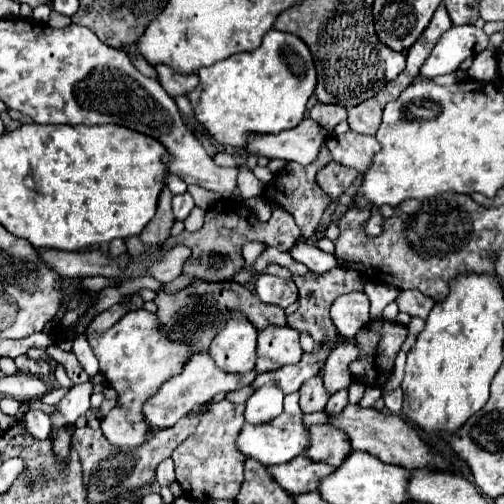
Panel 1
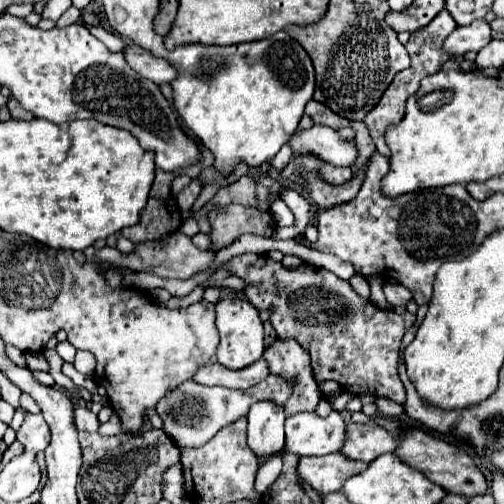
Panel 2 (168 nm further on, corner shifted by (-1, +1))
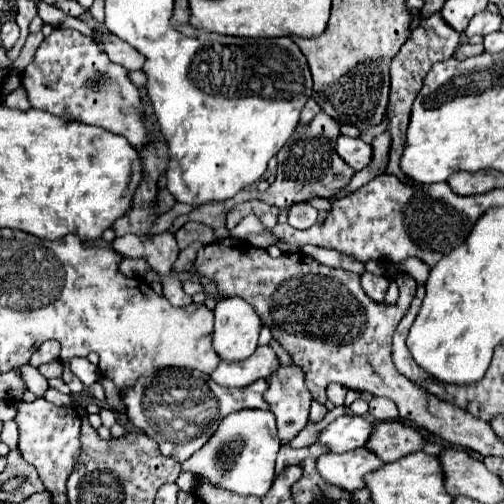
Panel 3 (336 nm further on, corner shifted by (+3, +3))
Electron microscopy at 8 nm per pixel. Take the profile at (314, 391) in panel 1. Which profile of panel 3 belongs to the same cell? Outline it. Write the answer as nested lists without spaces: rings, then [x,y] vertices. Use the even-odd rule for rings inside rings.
[[[293,363],[279,367],[269,377],[269,389],[263,393],[269,411],[275,415],[281,443],[289,443],[309,421],[311,395],[305,387],[303,371]]]

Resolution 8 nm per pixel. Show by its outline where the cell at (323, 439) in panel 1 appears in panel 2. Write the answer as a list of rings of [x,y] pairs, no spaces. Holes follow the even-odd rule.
[[[351,423],[345,431],[345,443],[341,455],[353,461],[373,461],[381,453],[393,453],[399,437],[387,433],[383,427],[369,423]]]

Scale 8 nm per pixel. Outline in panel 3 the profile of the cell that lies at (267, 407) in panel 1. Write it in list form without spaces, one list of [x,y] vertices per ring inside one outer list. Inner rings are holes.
[[[243,409],[225,417],[209,443],[201,447],[191,459],[183,463],[183,471],[197,471],[209,483],[233,491],[241,497],[263,497],[275,481],[275,457],[281,443],[271,411]],[[241,441],[241,445],[239,445]]]

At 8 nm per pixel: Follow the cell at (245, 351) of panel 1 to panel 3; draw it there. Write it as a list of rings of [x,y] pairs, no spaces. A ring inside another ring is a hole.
[[[225,297],[215,307],[213,347],[225,361],[241,361],[257,349],[261,321],[253,307],[237,297]]]

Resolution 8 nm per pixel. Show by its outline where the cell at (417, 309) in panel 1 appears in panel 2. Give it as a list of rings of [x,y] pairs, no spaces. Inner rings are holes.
[[[387,283],[383,287],[383,291],[385,291],[385,297],[391,305],[407,305],[413,299],[413,293],[405,285],[399,285],[399,283],[397,285]]]

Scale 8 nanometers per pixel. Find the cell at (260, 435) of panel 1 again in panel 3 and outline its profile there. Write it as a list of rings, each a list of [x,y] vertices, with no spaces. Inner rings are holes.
[[[341,415],[333,423],[329,423],[325,431],[319,433],[317,443],[327,445],[335,453],[353,451],[353,449],[363,447],[371,439],[371,435],[375,431],[373,427],[375,427],[375,423],[371,423],[365,417]]]

